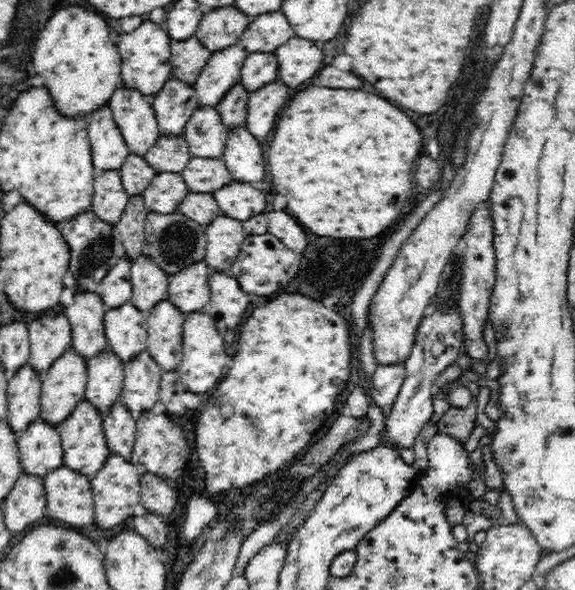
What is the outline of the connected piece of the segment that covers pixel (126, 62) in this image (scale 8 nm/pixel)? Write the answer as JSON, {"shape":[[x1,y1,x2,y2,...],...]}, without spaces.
{"shape":[[149,17,144,20,132,32,122,32,120,34,118,50,121,54,121,80,124,85,138,89,146,96,152,96,157,93,165,82,172,75,172,65,169,63,171,58,171,38,168,31,162,27,161,23,153,22]]}

